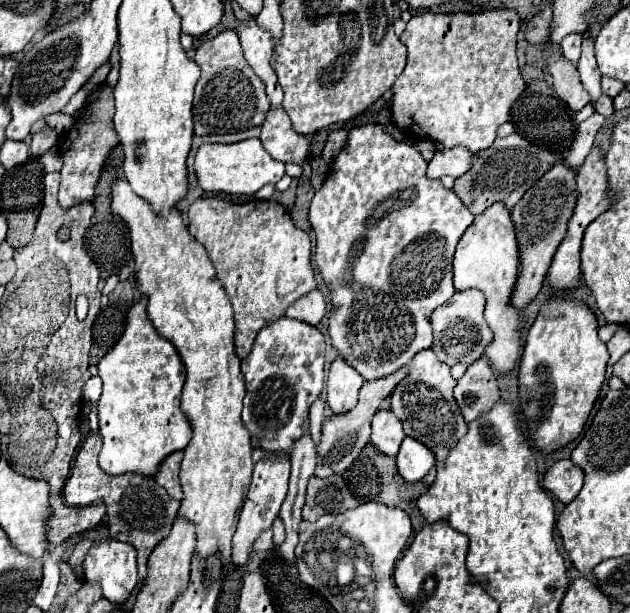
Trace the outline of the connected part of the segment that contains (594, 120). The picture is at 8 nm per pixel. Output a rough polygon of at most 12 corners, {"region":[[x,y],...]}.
{"region":[[591,115],[579,125],[563,165],[579,169],[605,117]]}

